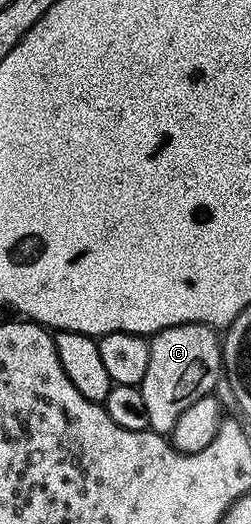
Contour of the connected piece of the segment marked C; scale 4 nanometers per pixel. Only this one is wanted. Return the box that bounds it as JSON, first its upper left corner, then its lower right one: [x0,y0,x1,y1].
[139,323,222,436]

